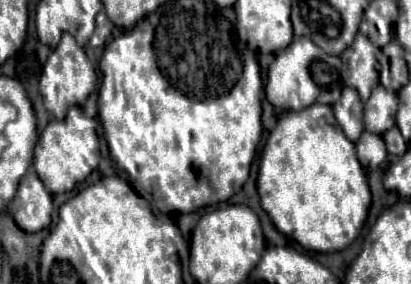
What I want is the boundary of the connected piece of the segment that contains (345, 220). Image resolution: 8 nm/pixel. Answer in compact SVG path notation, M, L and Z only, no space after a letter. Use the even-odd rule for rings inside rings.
M314 104L300 112L286 112L278 120L276 128L270 132L259 165L256 184L260 204L284 236L296 240L302 248L314 252L338 252L356 240L368 214L370 188L366 172L358 162L354 142L344 136L330 106Z

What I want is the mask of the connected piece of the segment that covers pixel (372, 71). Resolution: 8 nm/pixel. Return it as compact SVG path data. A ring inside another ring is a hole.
M358 30L354 44L346 48L340 54L340 58L342 58L344 84L358 90L362 102L366 102L370 98L372 88L376 88L379 82L374 44Z

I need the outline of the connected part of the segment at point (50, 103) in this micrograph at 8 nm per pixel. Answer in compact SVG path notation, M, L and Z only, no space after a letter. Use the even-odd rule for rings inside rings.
M64 34L60 44L52 50L42 76L40 76L40 94L44 98L44 106L48 112L54 114L56 120L62 120L66 116L66 110L70 106L82 106L84 100L92 94L96 88L96 72L90 60L86 58L86 52L74 42L74 36Z

